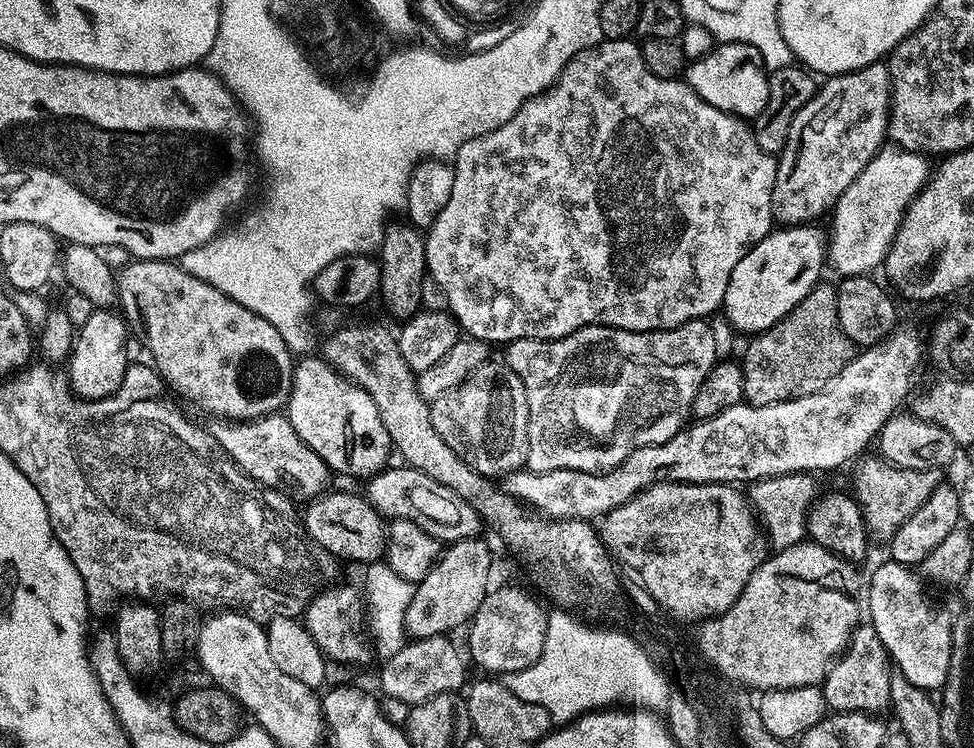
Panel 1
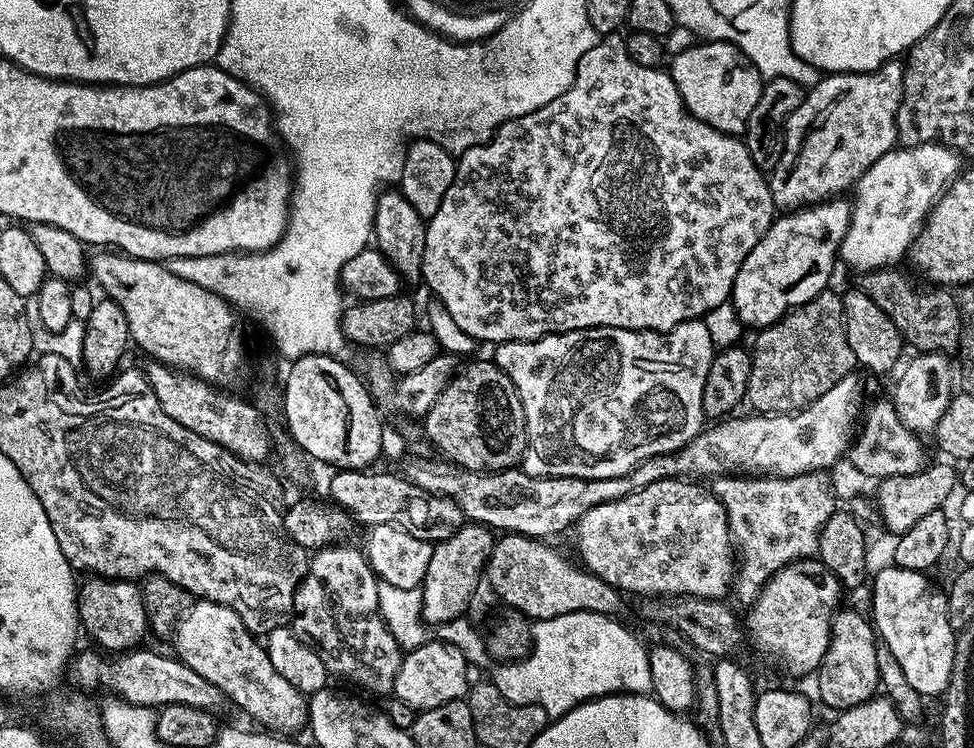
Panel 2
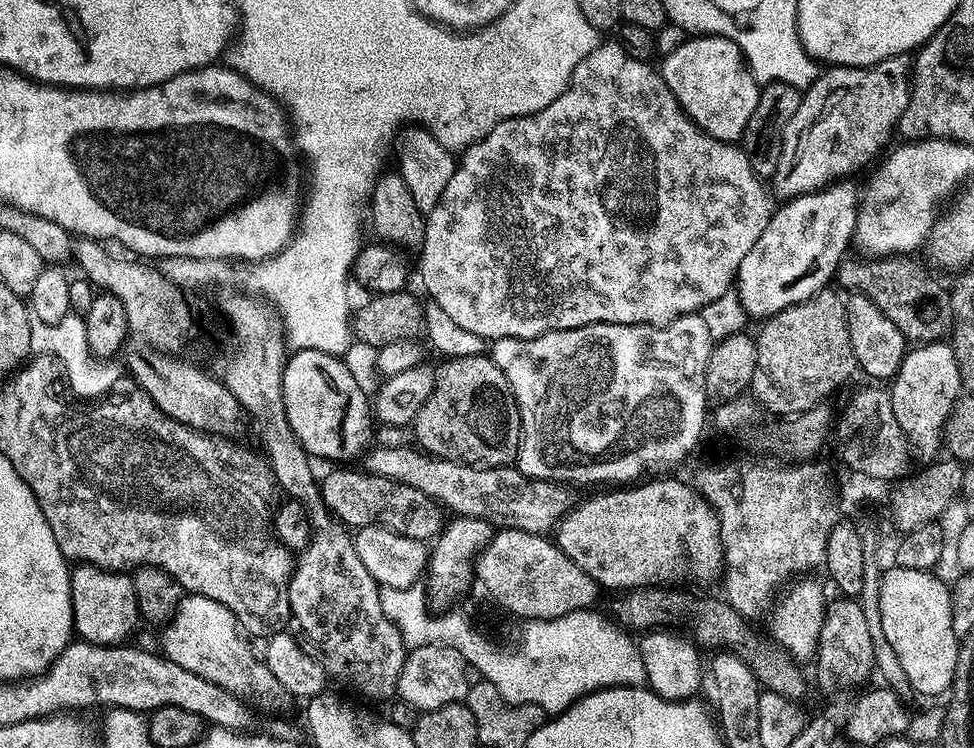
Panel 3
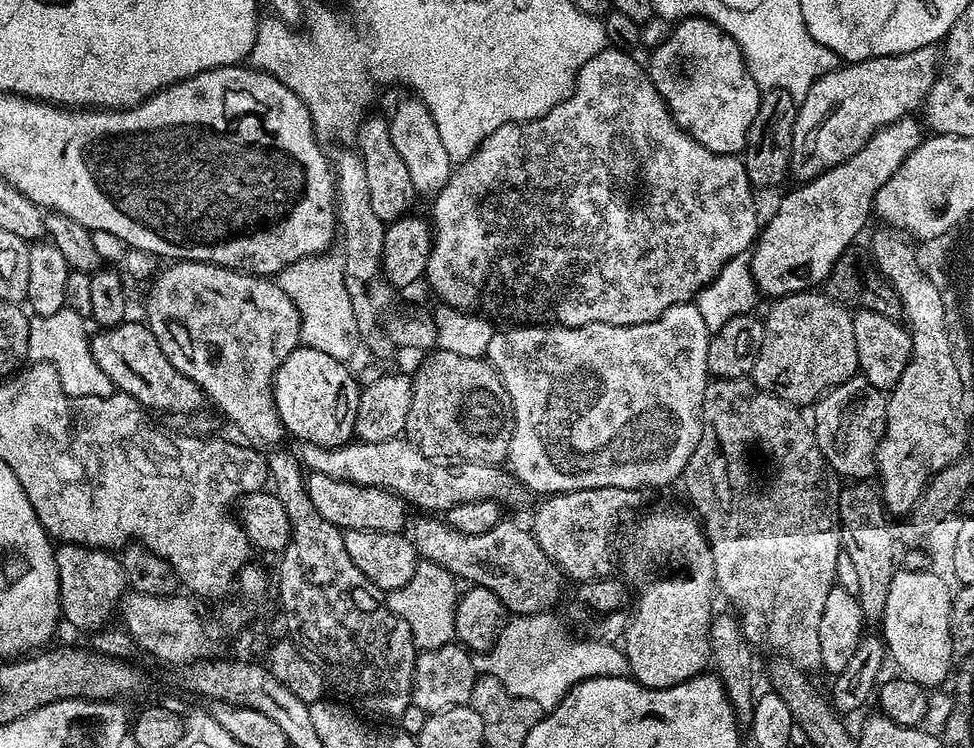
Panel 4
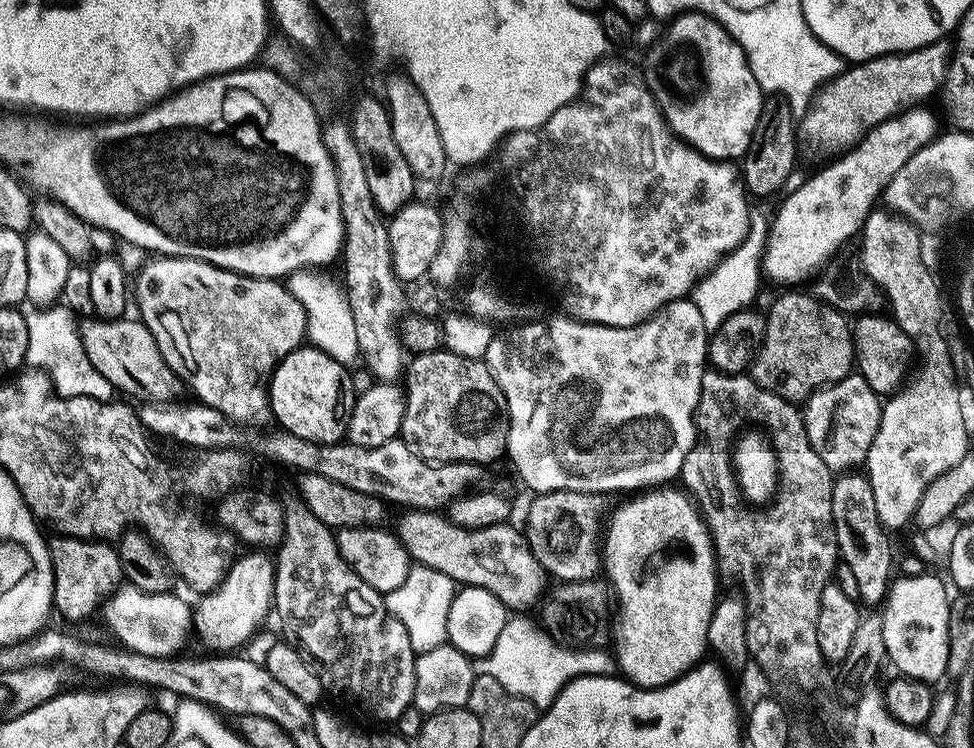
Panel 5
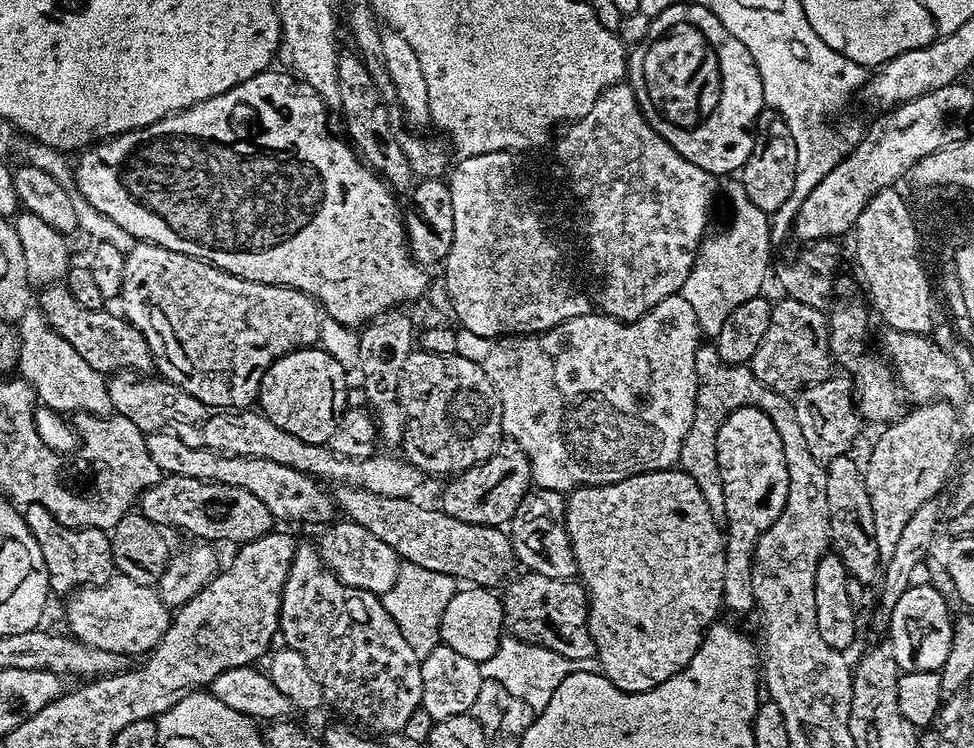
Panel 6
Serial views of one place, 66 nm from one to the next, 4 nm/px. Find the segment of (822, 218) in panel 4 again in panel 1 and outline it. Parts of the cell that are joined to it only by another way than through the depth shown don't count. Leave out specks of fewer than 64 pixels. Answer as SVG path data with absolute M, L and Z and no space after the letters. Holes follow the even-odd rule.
M811 223L797 224L795 226L780 226L763 236L734 266L734 274L730 274L730 282L726 286L726 294L722 305L723 315L737 333L759 334L772 328L786 313L794 310L810 290L821 283L826 268L826 236Z

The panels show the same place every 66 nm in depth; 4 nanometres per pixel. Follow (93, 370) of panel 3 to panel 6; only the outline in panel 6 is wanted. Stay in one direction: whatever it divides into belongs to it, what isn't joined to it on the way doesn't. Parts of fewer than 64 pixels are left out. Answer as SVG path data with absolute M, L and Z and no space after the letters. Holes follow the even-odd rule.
M30 306L18 322L20 354L17 364L19 375L31 384L39 403L61 414L68 412L88 412L93 416L109 417L114 406L108 390L108 382L103 373L94 372L85 359L47 324L39 307Z

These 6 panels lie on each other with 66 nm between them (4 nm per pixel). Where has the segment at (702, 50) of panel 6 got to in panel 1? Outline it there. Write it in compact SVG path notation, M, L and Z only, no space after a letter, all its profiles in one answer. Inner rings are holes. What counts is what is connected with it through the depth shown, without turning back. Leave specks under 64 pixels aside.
M717 43L686 68L686 82L710 106L731 116L755 118L762 114L768 97L768 72L758 50L749 44Z

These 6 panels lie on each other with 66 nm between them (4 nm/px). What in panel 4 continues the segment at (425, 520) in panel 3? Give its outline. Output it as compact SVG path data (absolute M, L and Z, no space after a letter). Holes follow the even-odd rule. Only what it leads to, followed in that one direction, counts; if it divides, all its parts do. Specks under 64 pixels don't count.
M313 472L307 477L306 487L314 510L341 530L358 530L359 532L395 532L403 533L406 528L404 520L405 501L384 488L367 488L354 482L339 481L326 474Z

